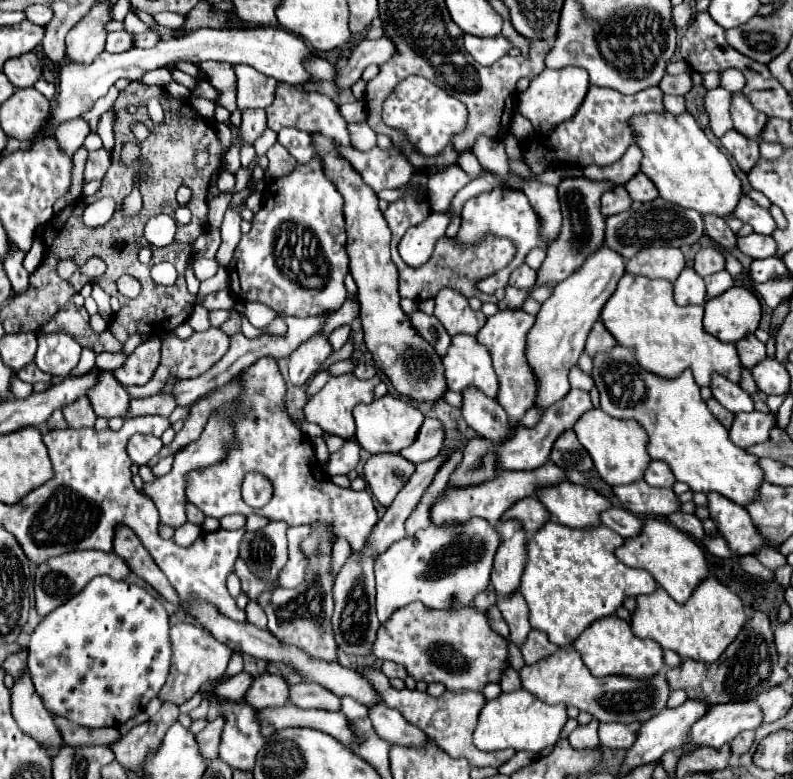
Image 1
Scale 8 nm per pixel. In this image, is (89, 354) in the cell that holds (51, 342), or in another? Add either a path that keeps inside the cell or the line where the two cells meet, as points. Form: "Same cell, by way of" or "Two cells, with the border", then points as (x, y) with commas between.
Two cells, with the border (70, 376), (74, 368), (77, 366), (79, 359), (81, 358), (83, 347)

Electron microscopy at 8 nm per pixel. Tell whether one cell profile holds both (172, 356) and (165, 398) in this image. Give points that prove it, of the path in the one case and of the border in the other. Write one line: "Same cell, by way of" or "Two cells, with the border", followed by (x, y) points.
Two cells, with the border (130, 398), (138, 399), (156, 395), (160, 388), (164, 387), (169, 375), (175, 374), (180, 380)

